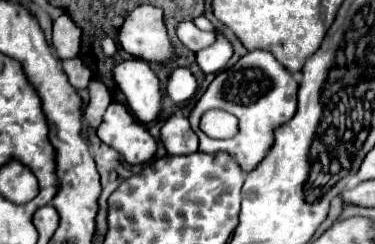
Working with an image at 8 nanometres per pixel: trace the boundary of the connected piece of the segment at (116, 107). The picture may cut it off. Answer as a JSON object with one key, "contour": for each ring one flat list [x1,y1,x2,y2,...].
{"contour":[[112,102,106,108,104,120,98,126,98,138,106,140,134,166,152,162,158,152,156,138,120,102]]}

